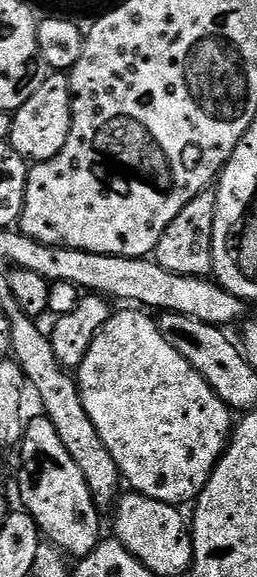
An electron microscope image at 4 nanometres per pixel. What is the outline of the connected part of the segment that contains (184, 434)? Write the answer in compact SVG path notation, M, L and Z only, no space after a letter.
M121 308L118 312L110 313L107 324L103 324L103 328L95 336L95 340L91 340L91 348L87 348L87 356L83 356L83 364L76 367L75 377L77 386L81 390L81 399L83 400L83 408L87 412L87 416L91 416L91 424L95 424L95 432L99 432L99 440L103 440L103 444L107 448L107 452L111 452L111 456L115 460L117 470L120 472L122 479L126 483L129 482L134 491L138 494L144 494L146 498L154 498L160 502L166 502L175 507L180 507L181 502L192 503L203 492L203 488L207 484L207 480L211 476L211 472L216 468L217 462L223 456L225 447L229 445L230 437L233 433L235 425L234 415L223 400L219 400L219 396L209 385L207 380L203 380L203 376L192 366L183 356L179 356L179 352L175 352L175 348L171 348L171 344L167 344L167 340L163 336L163 332L157 326L156 321L144 309L141 308Z

